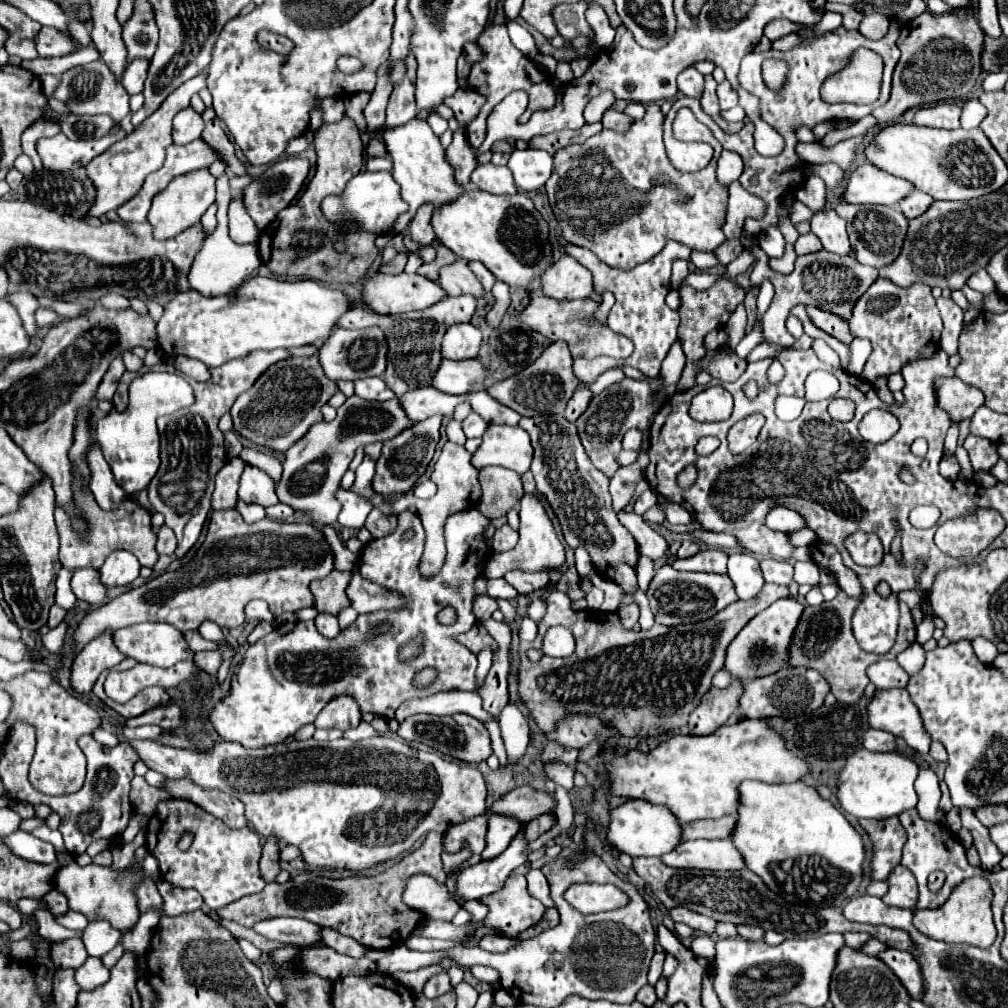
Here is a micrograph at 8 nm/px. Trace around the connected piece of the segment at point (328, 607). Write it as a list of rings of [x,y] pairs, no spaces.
[[[334,569],[326,579],[310,583],[310,591],[316,599],[316,609],[326,611],[332,615],[340,615],[342,609],[350,607],[350,599],[346,595],[346,589],[352,573]]]

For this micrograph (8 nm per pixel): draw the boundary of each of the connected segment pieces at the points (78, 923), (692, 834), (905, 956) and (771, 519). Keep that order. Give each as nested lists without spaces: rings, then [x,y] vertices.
[[[68,911],[68,913],[60,915],[60,917],[56,917],[56,921],[62,927],[68,927],[68,929],[84,929],[88,925],[88,919],[82,913],[76,913],[76,911]]]
[[[726,815],[722,819],[702,819],[694,823],[682,825],[684,839],[726,839],[730,837],[730,829],[734,827],[736,817]]]
[[[886,949],[886,951],[880,951],[876,957],[882,959],[882,963],[886,963],[892,969],[892,973],[900,979],[900,983],[906,987],[906,991],[912,999],[922,997],[920,971],[910,953],[900,951],[900,949]]]
[[[774,507],[768,515],[766,515],[766,527],[770,527],[772,531],[784,531],[784,533],[790,533],[790,531],[796,531],[796,529],[802,529],[804,527],[804,519],[788,509],[788,507]]]

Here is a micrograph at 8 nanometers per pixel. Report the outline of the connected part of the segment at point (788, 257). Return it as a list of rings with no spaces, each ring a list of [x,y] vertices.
[[[788,243],[786,249],[784,249],[784,255],[782,255],[782,257],[770,257],[770,259],[768,259],[768,265],[770,265],[772,271],[790,273],[790,271],[794,269],[794,259],[796,259],[794,247]]]

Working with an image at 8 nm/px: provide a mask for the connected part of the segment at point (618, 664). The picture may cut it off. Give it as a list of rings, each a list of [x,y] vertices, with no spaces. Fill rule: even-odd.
[[[766,583],[762,591],[752,599],[752,605],[730,605],[728,609],[720,611],[708,621],[700,621],[696,625],[678,625],[678,627],[664,627],[658,625],[656,629],[650,629],[650,637],[646,633],[626,631],[618,625],[618,619],[614,613],[600,613],[600,611],[574,611],[570,607],[570,599],[554,591],[546,599],[546,613],[538,623],[538,637],[534,643],[522,643],[520,645],[520,669],[518,669],[518,697],[522,703],[526,703],[530,717],[536,721],[536,725],[548,733],[554,729],[556,721],[570,713],[598,713],[598,717],[604,721],[612,721],[614,727],[626,735],[626,737],[664,737],[672,731],[668,729],[682,729],[688,725],[688,715],[698,707],[702,695],[710,689],[712,677],[722,669],[726,647],[738,635],[738,631],[760,611],[764,611],[768,605],[780,597],[788,595],[788,587]],[[562,625],[572,631],[576,639],[576,649],[570,657],[542,657],[536,665],[532,665],[524,655],[524,645],[530,647],[542,647],[542,639],[550,627]],[[640,639],[650,639],[650,645],[634,645]]]

